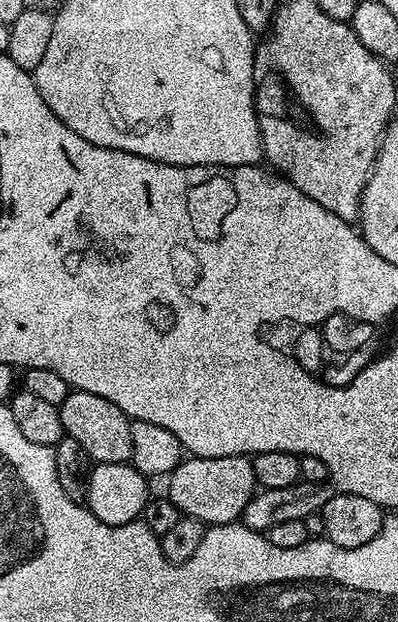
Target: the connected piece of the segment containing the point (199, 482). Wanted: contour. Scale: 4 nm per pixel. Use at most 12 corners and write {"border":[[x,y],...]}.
{"border":[[181,460],[166,495],[205,526],[239,522],[258,486],[251,460]]}

